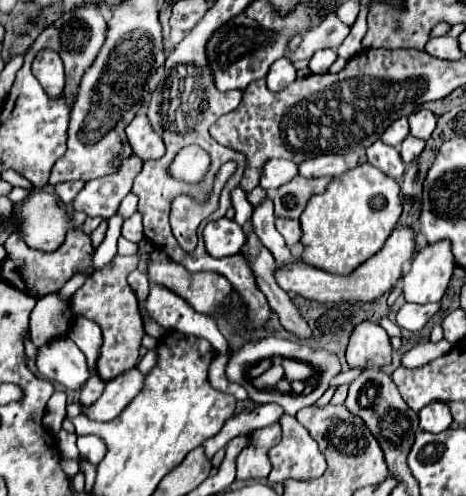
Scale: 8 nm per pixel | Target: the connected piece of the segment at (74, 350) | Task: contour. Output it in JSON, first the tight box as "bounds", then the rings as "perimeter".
{"bounds":[36,336,94,390],"perimeter":[[[68,336],[40,346],[36,354],[36,368],[44,374],[44,378],[56,380],[68,390],[78,390],[90,376],[94,376],[94,372],[86,366],[84,354]]]}

